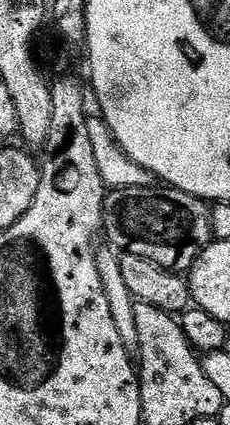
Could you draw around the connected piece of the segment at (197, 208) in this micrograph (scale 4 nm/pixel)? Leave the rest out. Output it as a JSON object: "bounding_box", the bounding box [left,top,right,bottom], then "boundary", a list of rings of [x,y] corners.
{"bounding_box":[101,184,214,272],"boundary":[[[165,184],[111,189],[102,205],[101,233],[115,251],[152,260],[175,272],[189,271],[214,238],[206,201]]]}

